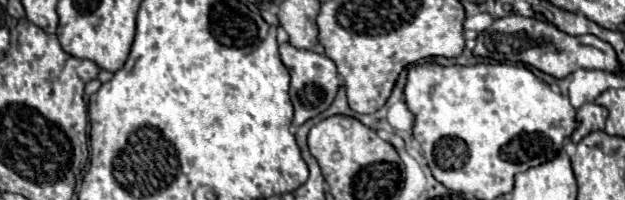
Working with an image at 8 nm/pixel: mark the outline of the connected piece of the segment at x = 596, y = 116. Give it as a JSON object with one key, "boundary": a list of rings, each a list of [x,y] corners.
{"boundary":[[[584,104],[582,108],[578,108],[576,116],[580,120],[580,126],[574,130],[574,134],[570,138],[574,144],[578,144],[586,134],[590,134],[594,130],[604,130],[608,112],[606,112],[606,108],[602,108],[598,104]]]}

